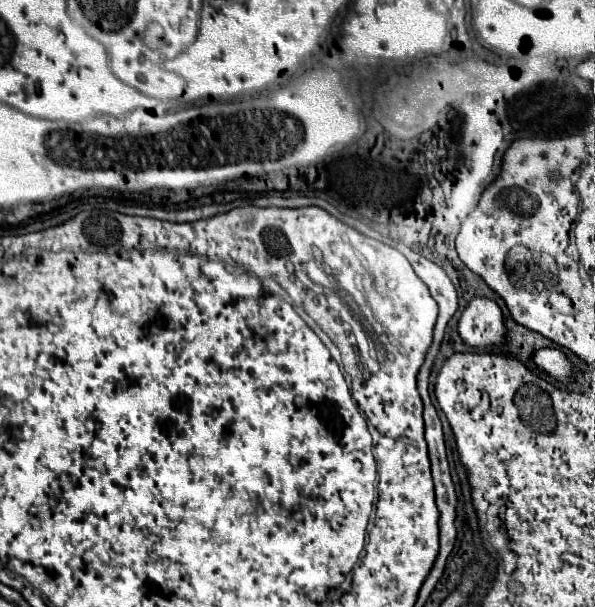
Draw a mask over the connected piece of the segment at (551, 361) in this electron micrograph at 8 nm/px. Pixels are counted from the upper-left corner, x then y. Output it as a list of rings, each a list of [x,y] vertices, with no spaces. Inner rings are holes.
[[[544,348],[544,350],[538,350],[534,354],[534,362],[546,370],[552,378],[556,380],[570,380],[572,376],[572,364],[568,362],[568,358],[556,350],[556,348]]]

